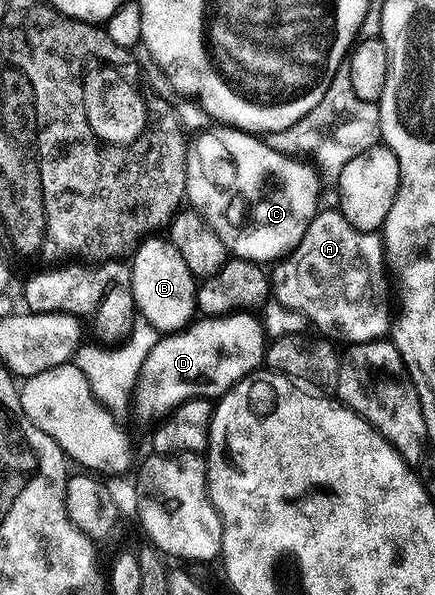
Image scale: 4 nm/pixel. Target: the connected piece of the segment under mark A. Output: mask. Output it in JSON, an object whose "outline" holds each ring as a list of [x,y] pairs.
{"outline":[[[336,208],[319,211],[303,239],[271,269],[271,297],[285,309],[302,313],[318,334],[338,342],[358,345],[384,338],[391,329],[391,281],[387,276],[385,246],[377,233],[359,231]]]}

